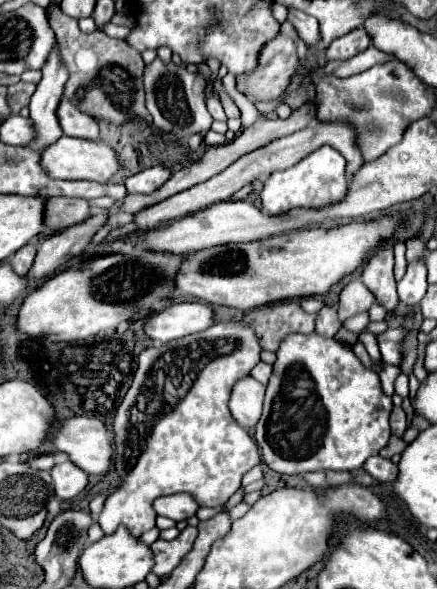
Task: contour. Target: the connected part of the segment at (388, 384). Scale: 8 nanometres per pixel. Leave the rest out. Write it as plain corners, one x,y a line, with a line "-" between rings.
388,363
382,365
382,371
380,371
378,375
380,375
382,389
384,389
386,395
392,395
392,393
394,393
394,379
398,377
398,373
400,373
400,367
396,367
396,365
388,365

